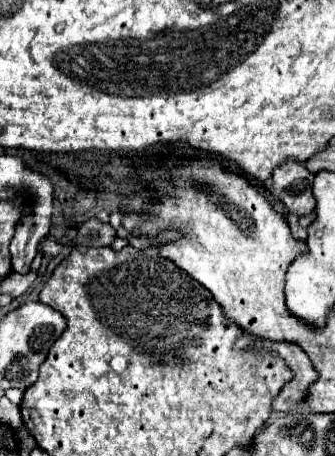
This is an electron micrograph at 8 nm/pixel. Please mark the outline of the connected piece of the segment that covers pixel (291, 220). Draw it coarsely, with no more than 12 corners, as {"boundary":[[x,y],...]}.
{"boundary":[[315,213],[299,217],[287,215],[293,237],[307,239],[307,227],[315,219]]}

